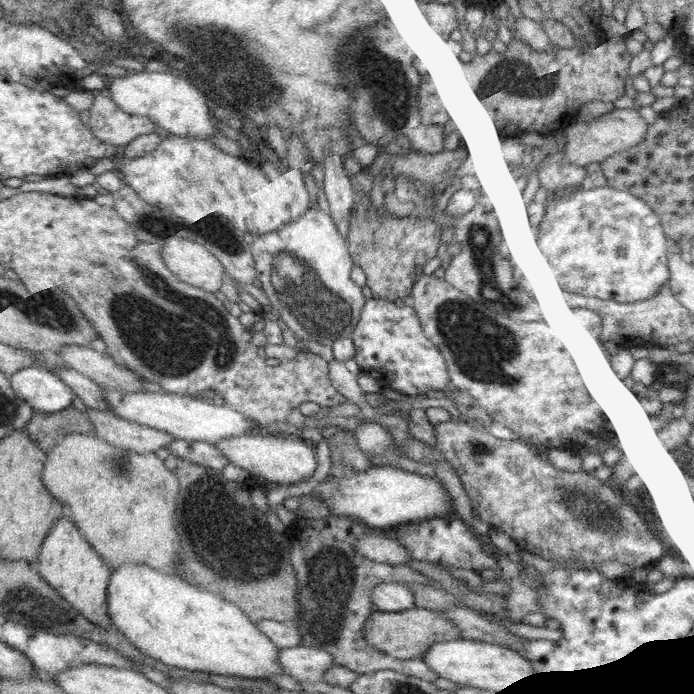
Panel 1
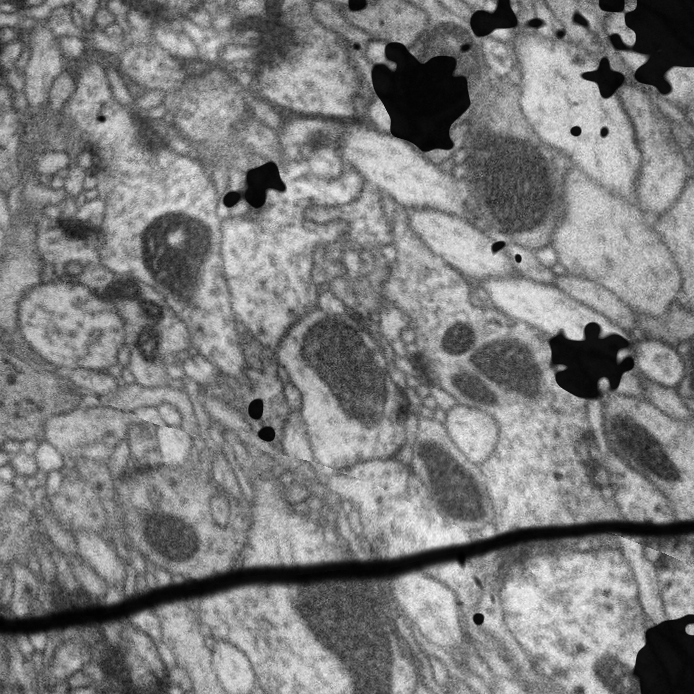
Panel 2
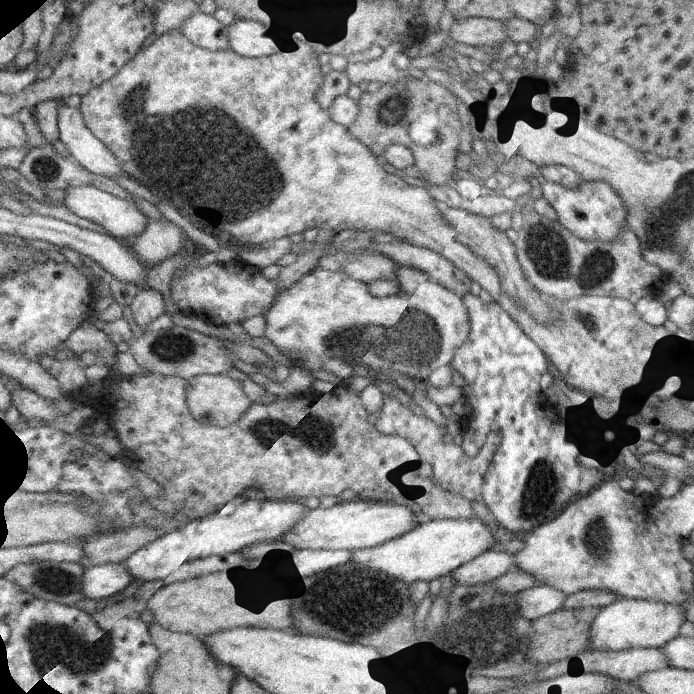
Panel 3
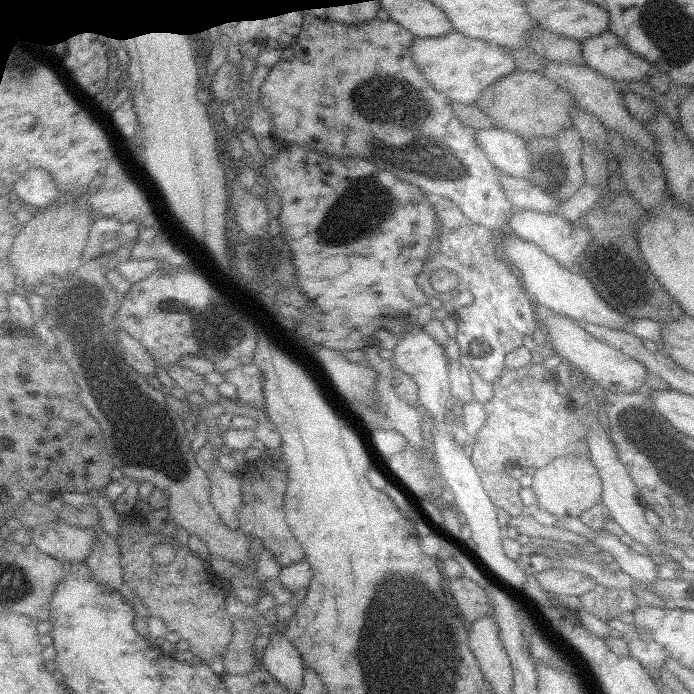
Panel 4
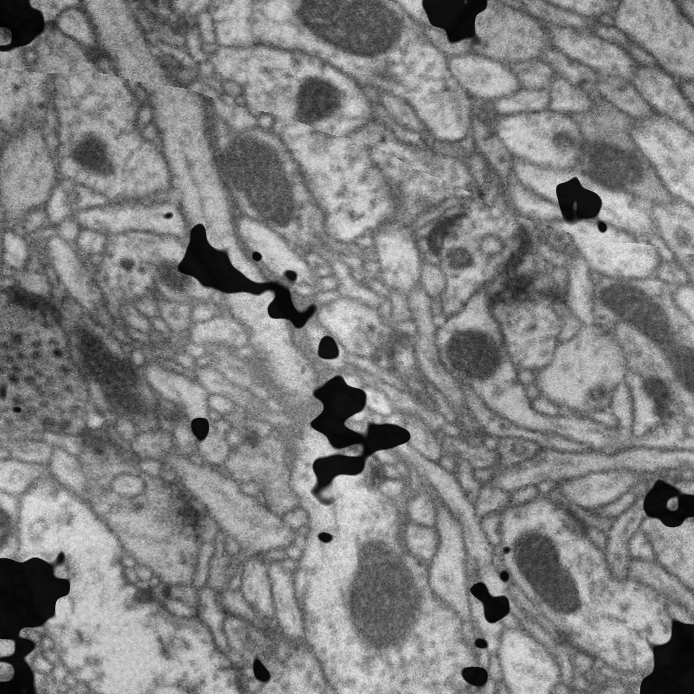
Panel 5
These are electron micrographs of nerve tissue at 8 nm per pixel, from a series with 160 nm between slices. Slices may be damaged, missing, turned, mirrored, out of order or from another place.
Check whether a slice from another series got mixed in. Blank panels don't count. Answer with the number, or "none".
none

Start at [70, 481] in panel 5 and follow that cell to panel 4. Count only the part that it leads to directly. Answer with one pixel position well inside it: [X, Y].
[106, 557]

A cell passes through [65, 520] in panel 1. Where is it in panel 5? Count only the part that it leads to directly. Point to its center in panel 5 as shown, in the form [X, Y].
[653, 20]

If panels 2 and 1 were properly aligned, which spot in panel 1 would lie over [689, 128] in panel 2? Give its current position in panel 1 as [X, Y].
[45, 627]

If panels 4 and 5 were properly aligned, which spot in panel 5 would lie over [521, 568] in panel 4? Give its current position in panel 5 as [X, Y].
[522, 480]

